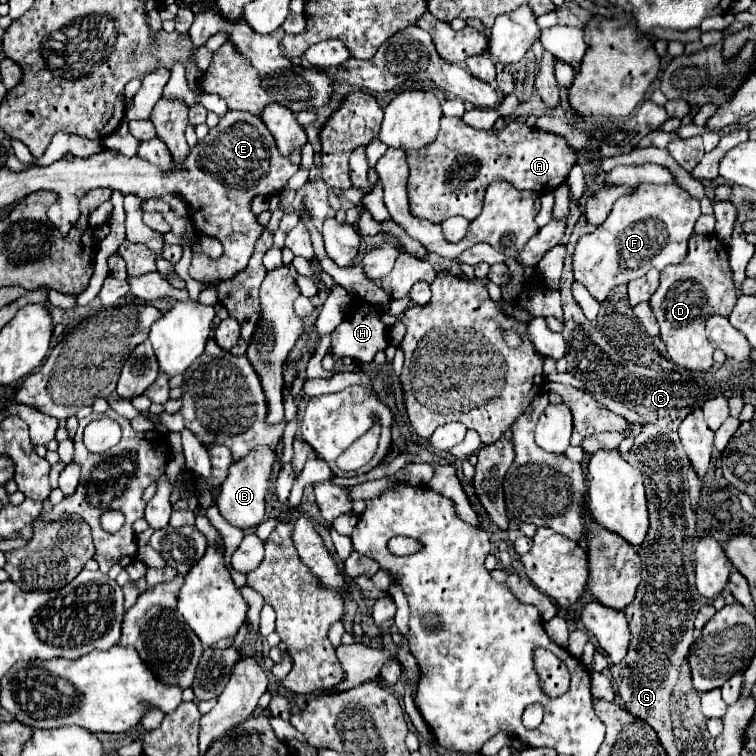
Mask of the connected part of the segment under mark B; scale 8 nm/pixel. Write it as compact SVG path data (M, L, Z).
M257 446L245 458L235 460L231 464L229 476L223 482L219 498L217 498L217 508L227 522L231 522L233 526L237 526L241 530L247 530L247 528L263 522L263 518L265 518L265 494L269 488L269 478L271 478L275 462L277 462L277 454L271 446Z

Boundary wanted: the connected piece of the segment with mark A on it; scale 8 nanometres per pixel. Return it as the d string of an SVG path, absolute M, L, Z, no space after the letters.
M443 116L435 142L421 150L407 152L409 210L413 216L435 224L455 214L475 220L481 214L483 196L491 182L507 180L519 190L547 194L565 182L575 162L577 152L561 136L533 130L525 122L511 120L501 130L477 130L463 124L461 118Z

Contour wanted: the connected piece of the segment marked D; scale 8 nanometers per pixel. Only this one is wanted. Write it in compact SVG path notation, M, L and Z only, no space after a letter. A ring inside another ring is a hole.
M715 234L689 236L685 260L661 270L661 286L649 302L661 326L661 340L665 342L671 360L681 368L707 372L713 366L715 348L705 340L705 316L709 316L709 312L729 316L735 302L737 296L731 284L727 246Z

